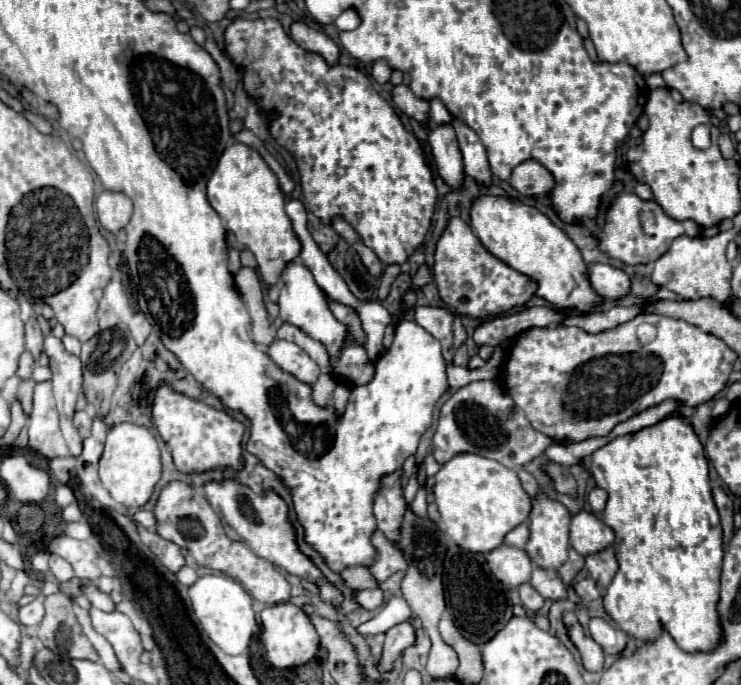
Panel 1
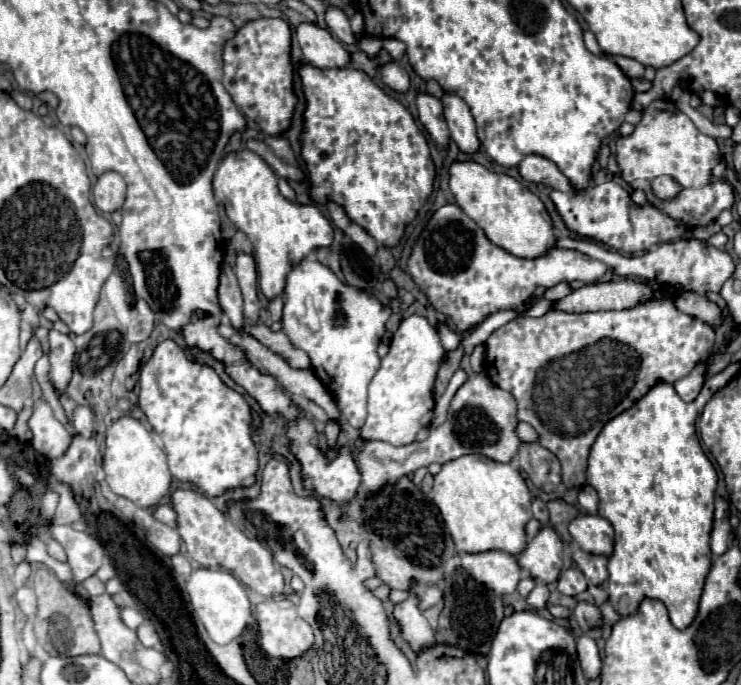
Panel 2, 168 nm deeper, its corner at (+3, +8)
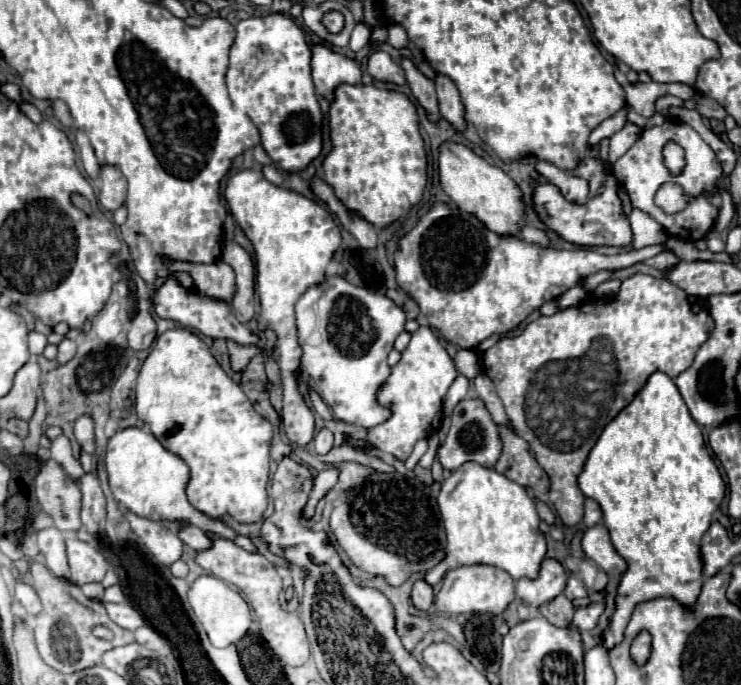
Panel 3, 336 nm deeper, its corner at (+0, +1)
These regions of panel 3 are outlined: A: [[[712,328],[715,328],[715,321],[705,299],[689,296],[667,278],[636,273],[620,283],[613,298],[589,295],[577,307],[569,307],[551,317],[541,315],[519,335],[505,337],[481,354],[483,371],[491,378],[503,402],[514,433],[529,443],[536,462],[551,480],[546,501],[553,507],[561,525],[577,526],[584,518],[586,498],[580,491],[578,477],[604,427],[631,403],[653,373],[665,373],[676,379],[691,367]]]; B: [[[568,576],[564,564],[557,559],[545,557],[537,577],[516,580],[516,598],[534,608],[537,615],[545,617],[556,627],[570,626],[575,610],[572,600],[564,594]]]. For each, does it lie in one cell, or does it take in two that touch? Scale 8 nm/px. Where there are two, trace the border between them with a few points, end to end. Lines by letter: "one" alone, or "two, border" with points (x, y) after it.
A: one
B: two, border (563, 592), (549, 602), (535, 609)

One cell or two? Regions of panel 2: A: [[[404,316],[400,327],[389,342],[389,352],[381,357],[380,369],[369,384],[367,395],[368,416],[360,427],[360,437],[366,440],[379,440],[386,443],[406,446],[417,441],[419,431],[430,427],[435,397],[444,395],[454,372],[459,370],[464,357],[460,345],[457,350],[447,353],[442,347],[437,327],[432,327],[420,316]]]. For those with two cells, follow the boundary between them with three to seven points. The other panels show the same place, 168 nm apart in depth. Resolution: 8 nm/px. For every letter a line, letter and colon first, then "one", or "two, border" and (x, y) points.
A: two, border (447, 353), (439, 365), (434, 380), (433, 392), (435, 396)

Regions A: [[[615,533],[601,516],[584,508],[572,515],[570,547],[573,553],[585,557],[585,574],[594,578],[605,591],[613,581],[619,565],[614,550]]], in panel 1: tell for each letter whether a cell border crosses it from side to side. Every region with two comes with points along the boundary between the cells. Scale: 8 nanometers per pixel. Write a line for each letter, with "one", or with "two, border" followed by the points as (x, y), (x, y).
A: two, border (612, 545), (608, 545), (585, 557)

